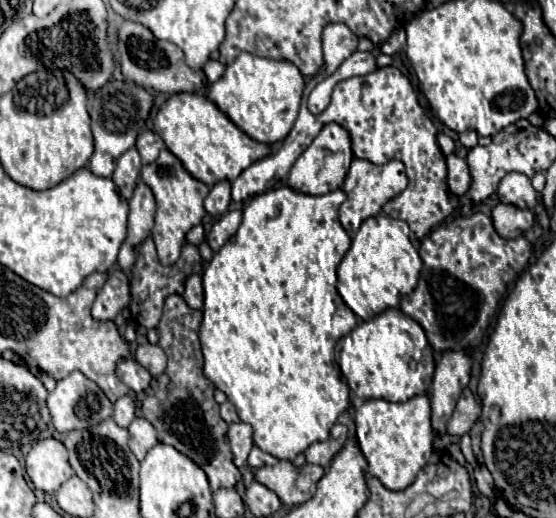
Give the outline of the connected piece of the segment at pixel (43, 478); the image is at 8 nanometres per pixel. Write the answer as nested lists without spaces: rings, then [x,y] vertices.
[[[50,437],[38,441],[26,455],[26,471],[36,489],[54,493],[64,481],[70,479],[72,467],[62,441]]]

